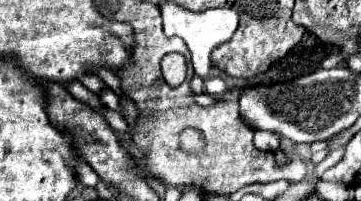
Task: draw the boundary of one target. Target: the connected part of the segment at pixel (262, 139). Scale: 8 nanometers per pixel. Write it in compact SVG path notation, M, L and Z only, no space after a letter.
M256 132L254 134L254 146L262 152L276 152L280 150L280 136L276 136L274 132Z

